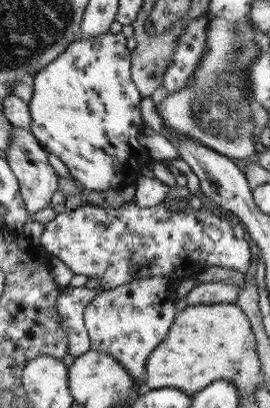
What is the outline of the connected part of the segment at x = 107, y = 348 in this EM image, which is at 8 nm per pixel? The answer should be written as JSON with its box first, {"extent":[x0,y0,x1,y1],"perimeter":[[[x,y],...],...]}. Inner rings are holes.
{"extent":[84,276,175,388],"perimeter":[[[162,276],[132,281],[115,290],[104,292],[84,310],[90,350],[111,355],[123,367],[127,367],[135,385],[143,388],[147,359],[166,340],[175,319],[175,303],[171,303],[169,299],[167,279]]]}

